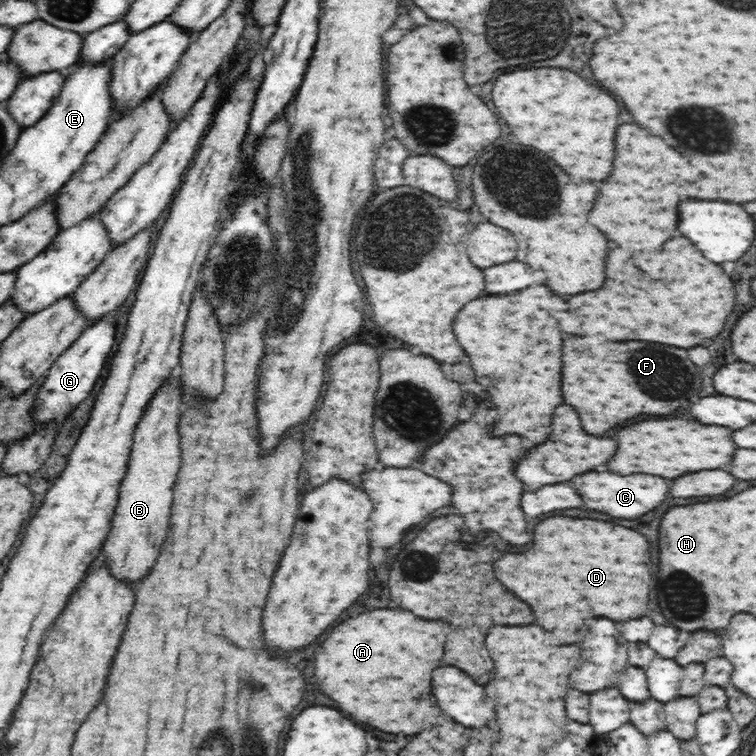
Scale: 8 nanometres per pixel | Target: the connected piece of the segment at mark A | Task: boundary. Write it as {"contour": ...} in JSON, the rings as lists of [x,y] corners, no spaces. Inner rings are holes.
{"contour":[[[376,608],[358,618],[350,618],[336,626],[330,636],[316,650],[316,680],[332,700],[338,702],[340,712],[350,714],[354,720],[366,722],[382,732],[404,732],[418,734],[422,732],[422,718],[418,712],[416,698],[432,690],[430,674],[440,666],[442,644],[446,638],[446,624],[440,620],[422,620],[408,610],[390,610]]]}

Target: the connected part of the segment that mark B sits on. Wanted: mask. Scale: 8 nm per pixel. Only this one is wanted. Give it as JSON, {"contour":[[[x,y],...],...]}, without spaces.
{"contour":[[[170,377],[157,388],[151,398],[137,429],[133,434],[133,446],[127,462],[126,474],[122,478],[118,504],[112,514],[110,532],[102,544],[106,567],[116,578],[142,580],[156,564],[160,548],[164,544],[172,506],[172,488],[180,470],[180,436],[178,416],[185,400],[180,386]]]}

